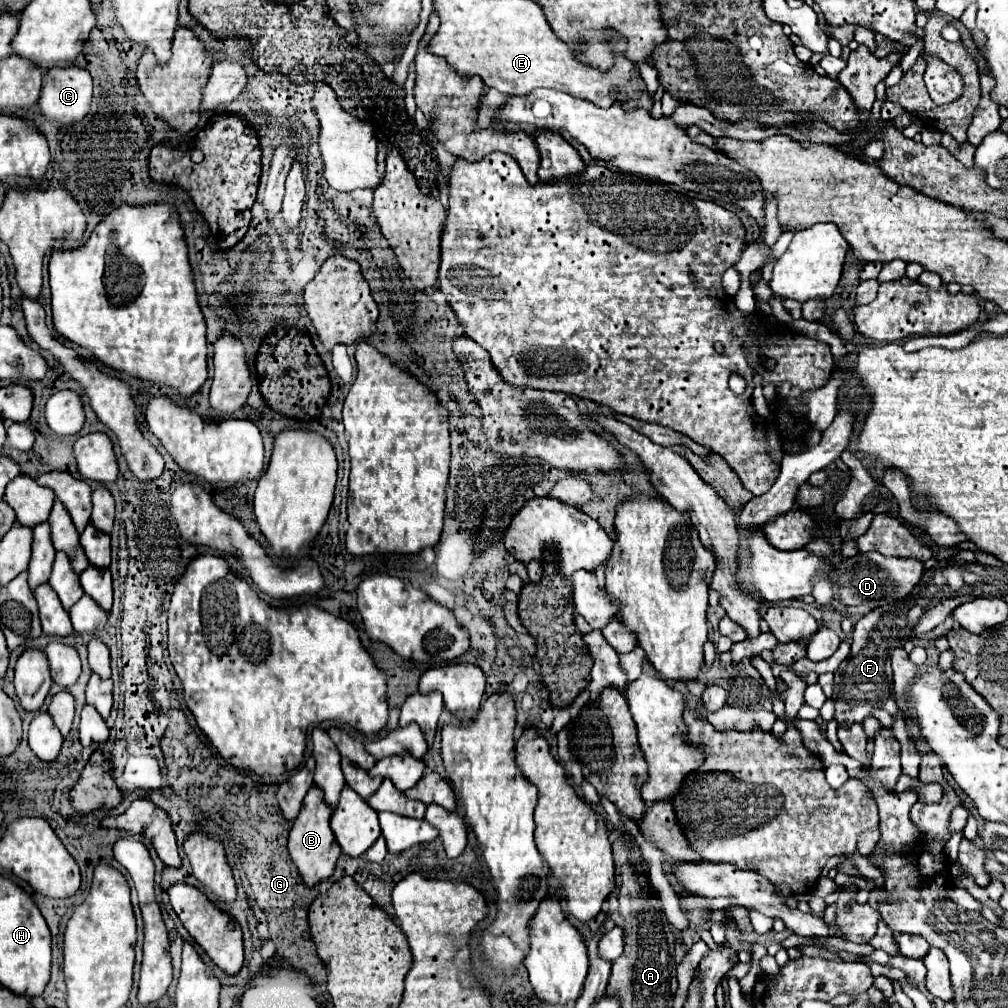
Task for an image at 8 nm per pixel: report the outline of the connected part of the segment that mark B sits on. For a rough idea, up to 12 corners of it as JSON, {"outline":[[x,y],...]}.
{"outline":[[320,787],[304,797],[288,851],[308,887],[342,853]]}

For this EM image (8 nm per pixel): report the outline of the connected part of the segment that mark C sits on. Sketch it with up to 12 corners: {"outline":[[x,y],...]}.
{"outline":[[84,67],[44,75],[40,111],[72,125],[88,113],[92,77]]}

